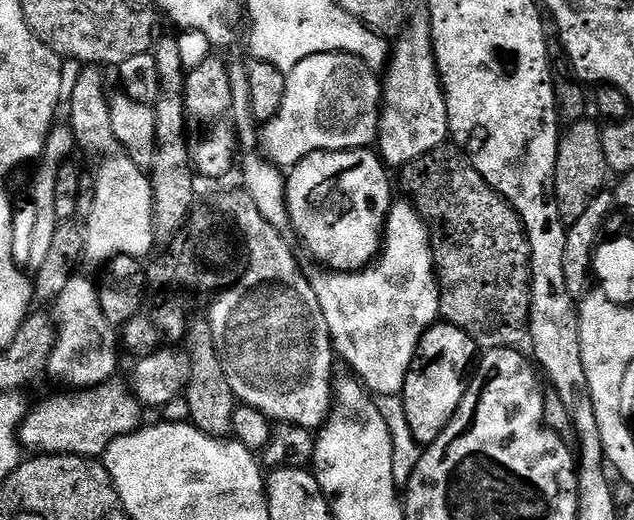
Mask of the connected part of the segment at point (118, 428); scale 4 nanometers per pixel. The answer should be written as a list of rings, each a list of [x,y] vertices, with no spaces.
[[[110,379],[103,384],[93,385],[87,389],[69,389],[65,395],[55,395],[33,406],[26,412],[22,425],[18,429],[18,440],[26,450],[41,455],[60,455],[74,457],[91,457],[99,459],[114,442],[123,435],[131,434],[142,426],[142,404],[136,399],[133,391],[123,382]]]

